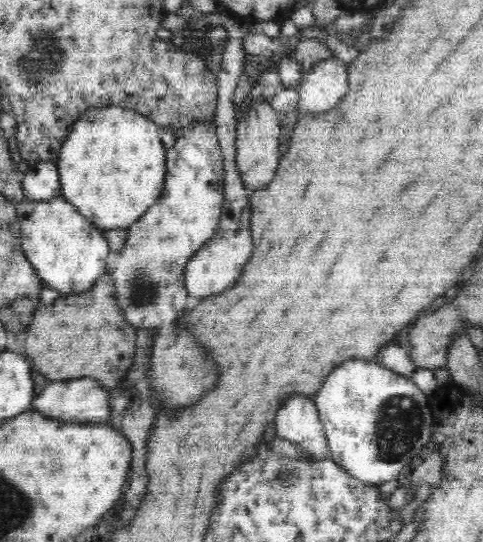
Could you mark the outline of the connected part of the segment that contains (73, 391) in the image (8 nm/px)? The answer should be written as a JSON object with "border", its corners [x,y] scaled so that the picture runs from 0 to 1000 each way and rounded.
{"border":[[[157,699],[141,710],[133,703],[112,703],[91,714],[83,729],[70,729],[66,753],[99,771],[120,777],[153,779],[226,779],[228,769],[228,721],[207,714],[190,699]]]}

